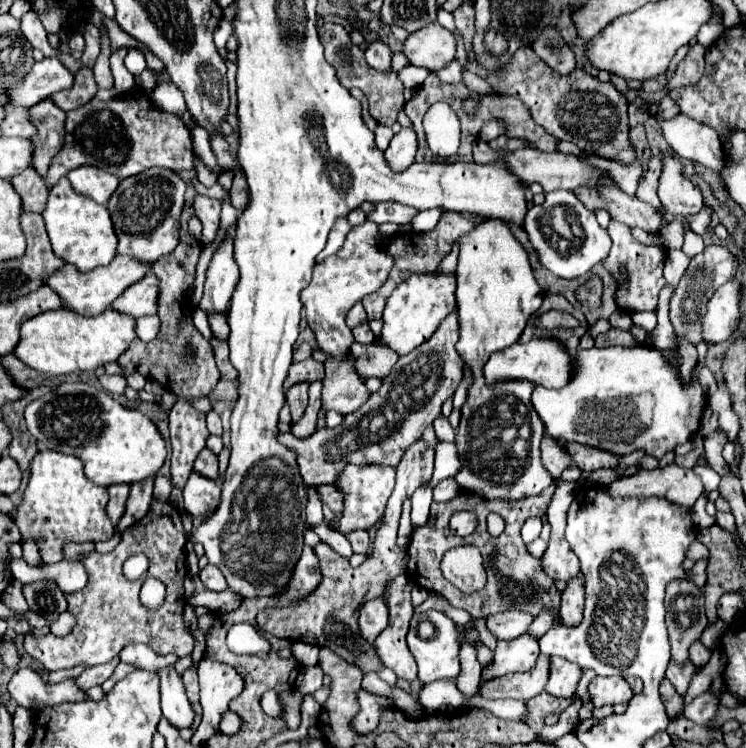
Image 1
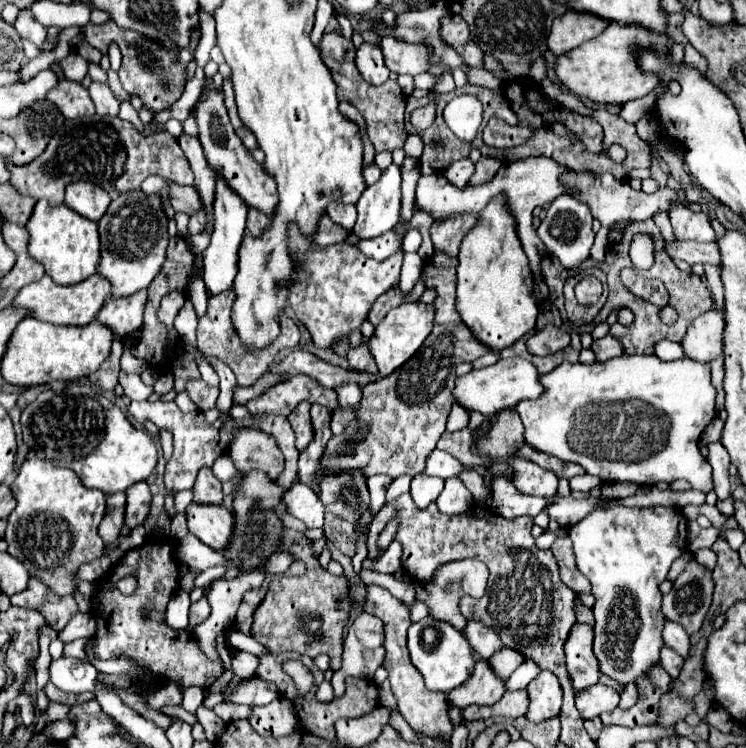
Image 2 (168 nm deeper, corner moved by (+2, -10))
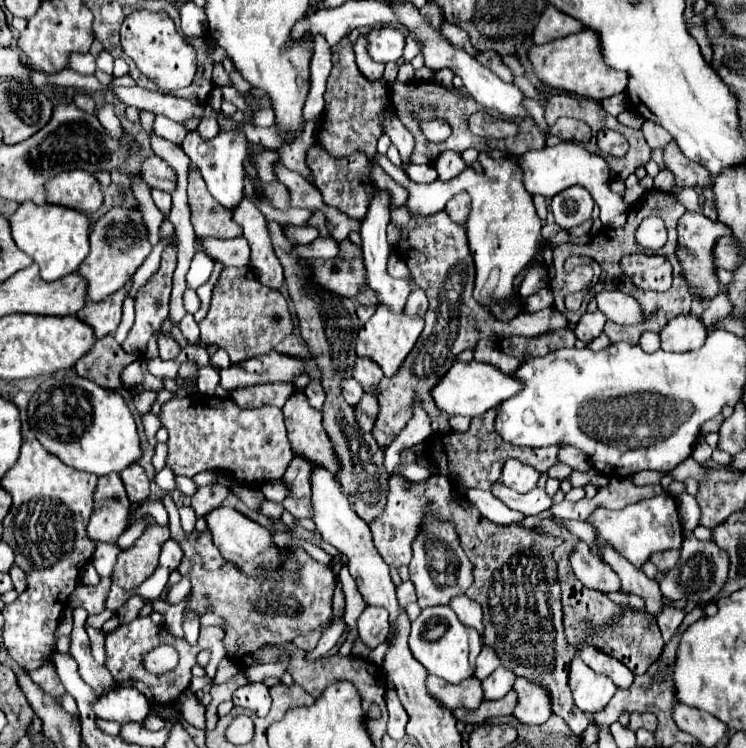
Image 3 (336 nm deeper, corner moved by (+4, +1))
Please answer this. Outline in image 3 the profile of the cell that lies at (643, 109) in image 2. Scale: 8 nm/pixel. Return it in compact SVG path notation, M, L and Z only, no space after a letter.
M619 93L619 95L613 95L613 97L605 97L601 101L601 107L605 107L605 111L613 117L617 117L619 113L623 113L627 109L627 97L625 93Z

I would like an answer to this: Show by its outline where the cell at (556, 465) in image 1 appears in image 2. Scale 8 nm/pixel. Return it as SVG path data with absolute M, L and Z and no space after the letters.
M525 458L515 460L515 488L523 494L533 496L553 496L557 492L559 478L555 472L547 472Z

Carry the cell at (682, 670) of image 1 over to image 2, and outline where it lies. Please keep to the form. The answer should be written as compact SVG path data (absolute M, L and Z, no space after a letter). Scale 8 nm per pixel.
M663 646L663 650L661 650L661 666L675 680L675 676L679 676L679 668L683 668L683 658L679 654L675 654L671 648Z

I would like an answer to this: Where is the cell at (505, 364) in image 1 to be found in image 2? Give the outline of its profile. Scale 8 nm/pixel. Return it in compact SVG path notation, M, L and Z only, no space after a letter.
M501 358L497 364L481 368L481 370L471 370L469 374L461 376L457 380L457 386L453 390L455 402L459 402L463 408L481 412L483 416L491 416L503 408L515 406L519 400L525 398L537 398L543 392L543 386L539 384L539 372L537 368L523 360L523 358Z

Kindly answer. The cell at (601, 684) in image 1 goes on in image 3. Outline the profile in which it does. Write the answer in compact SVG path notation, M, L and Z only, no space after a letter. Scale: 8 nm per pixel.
M573 657L569 663L569 687L575 705L587 715L603 709L617 691L615 683L609 677L595 673L579 657Z

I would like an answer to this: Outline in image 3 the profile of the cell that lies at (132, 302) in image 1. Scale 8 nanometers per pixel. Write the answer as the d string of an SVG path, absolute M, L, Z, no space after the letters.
M119 289L117 293L109 295L103 301L97 301L97 303L89 301L77 313L77 317L95 331L97 339L101 339L105 335L111 335L111 333L115 333L115 329L117 329L117 325L121 321L123 297L125 297L125 289Z

